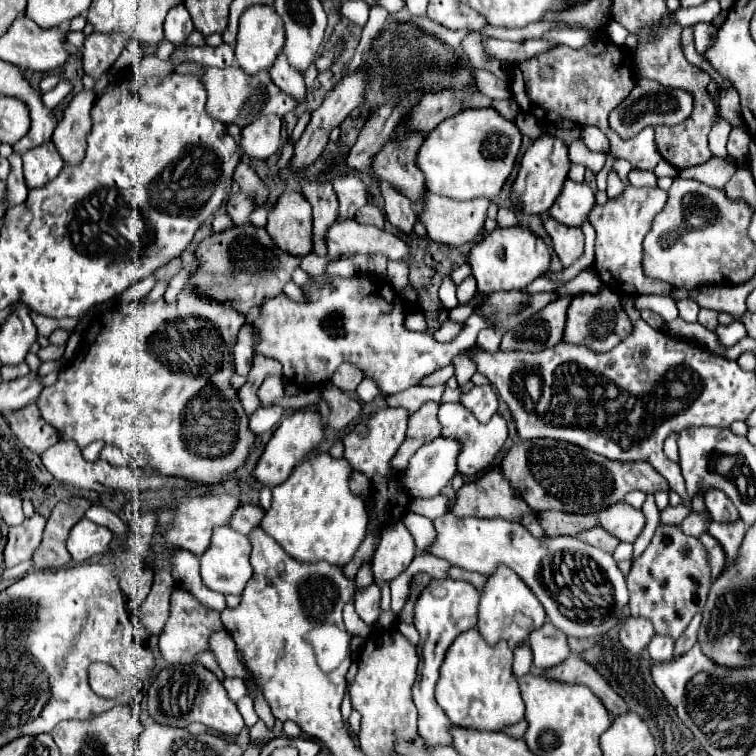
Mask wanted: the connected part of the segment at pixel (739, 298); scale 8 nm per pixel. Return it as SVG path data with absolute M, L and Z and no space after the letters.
M751 280L751 282L745 282L743 286L703 286L695 292L687 292L687 290L677 288L675 294L677 294L677 300L693 298L693 300L697 300L697 304L701 308L727 312L733 318L741 318L747 310L745 298L753 288L755 288L755 284Z

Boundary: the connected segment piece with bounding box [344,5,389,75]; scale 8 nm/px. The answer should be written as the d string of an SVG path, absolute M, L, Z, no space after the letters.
M374 5L371 7L369 12L369 19L362 31L362 37L359 42L356 52L346 66L344 75L347 75L348 72L353 73L356 69L362 64L362 58L365 52L369 50L373 38L381 31L389 13L381 6Z

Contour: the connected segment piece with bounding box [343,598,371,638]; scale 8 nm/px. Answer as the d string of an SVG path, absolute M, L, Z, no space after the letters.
M353 598L347 602L347 606L343 608L343 620L345 620L345 628L351 636L361 636L361 638L367 638L371 628L359 618L359 614L355 612L355 606L353 606Z

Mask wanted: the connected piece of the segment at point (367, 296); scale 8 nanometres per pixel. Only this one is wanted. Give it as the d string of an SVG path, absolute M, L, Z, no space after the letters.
M313 252L307 254L301 260L301 270L307 272L309 276L309 282L303 288L307 300L295 302L289 300L285 294L279 294L261 306L261 316L253 322L261 334L257 352L279 360L283 366L283 376L291 380L291 384L305 386L327 382L341 364L351 362L357 368L361 368L365 378L373 380L379 386L381 394L397 394L401 390L407 390L409 386L415 386L425 374L451 364L451 358L459 350L473 346L478 333L492 326L490 319L485 318L483 314L475 313L464 322L465 326L456 339L446 343L437 342L431 334L413 332L405 326L407 316L405 304L391 286L377 286L377 280L371 274L353 274L349 278L345 276L327 278L327 268L331 262L333 260L329 256L317 256Z

